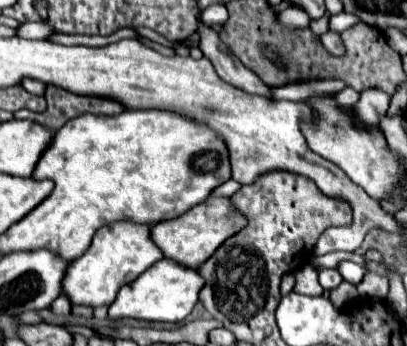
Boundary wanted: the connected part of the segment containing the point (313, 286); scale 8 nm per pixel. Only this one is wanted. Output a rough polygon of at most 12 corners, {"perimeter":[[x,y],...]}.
{"perimeter":[[312,264],[296,270],[294,292],[320,296],[322,286]]}

